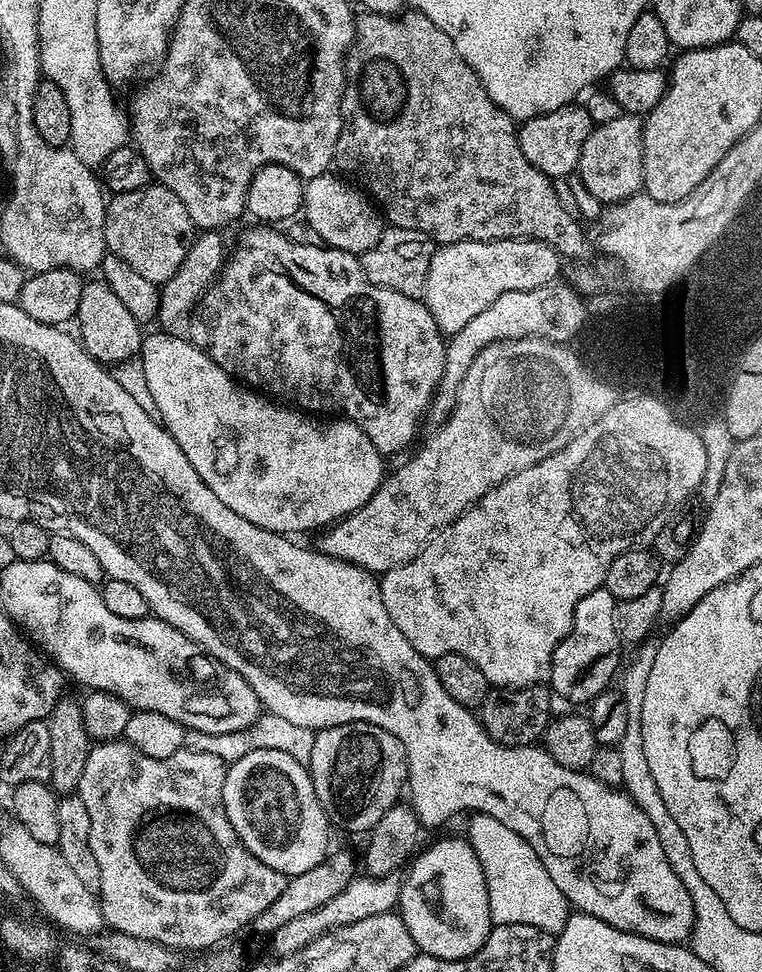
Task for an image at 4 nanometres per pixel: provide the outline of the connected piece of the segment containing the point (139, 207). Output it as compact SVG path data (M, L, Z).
M151 182L144 188L130 190L129 192L115 194L107 201L105 210L105 246L111 255L122 258L142 278L154 282L157 286L163 286L174 277L182 266L183 259L196 239L198 229L193 224L190 214L186 214L186 206L168 188Z

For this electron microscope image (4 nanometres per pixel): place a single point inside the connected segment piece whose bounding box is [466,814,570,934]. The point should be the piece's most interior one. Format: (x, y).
(520, 892)

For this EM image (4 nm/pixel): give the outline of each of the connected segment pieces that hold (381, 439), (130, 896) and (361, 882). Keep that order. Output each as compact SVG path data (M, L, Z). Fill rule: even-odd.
M252 226L248 233L240 240L240 245L227 257L216 282L187 317L188 332L187 339L192 341L194 346L200 348L200 342L212 342L214 350L208 355L223 372L261 393L272 398L279 398L297 409L308 414L335 414L337 417L349 420L357 424L374 442L374 446L381 454L388 452L400 452L416 436L420 428L420 419L426 416L429 411L432 397L436 387L440 384L442 370L444 369L444 349L446 347L445 337L438 330L430 310L425 306L423 299L406 294L398 294L389 288L383 288L377 284L371 284L360 265L360 256L351 252L343 252L337 248L327 246L302 246L298 242L290 242L290 238L280 230L272 226ZM246 296L256 296L256 302L252 300L252 306L256 310L244 312L244 300ZM224 330L224 344L220 344L218 334Z
M106 740L91 745L89 757L86 758L86 766L83 767L81 781L78 782L76 792L78 799L86 806L90 816L89 844L93 851L94 861L98 864L101 874L101 886L98 893L101 912L104 915L104 923L109 929L120 931L122 934L134 935L136 938L150 939L160 943L164 947L183 950L185 953L196 952L199 948L212 950L223 945L227 936L235 934L239 928L247 929L254 917L268 906L287 886L289 877L283 876L278 870L266 866L238 838L234 826L230 826L230 818L224 809L224 774L226 764L219 758L208 753L194 753L181 750L170 758L150 758L142 754L127 740Z
M399 871L380 877L369 875L359 875L342 890L338 896L332 898L324 906L304 915L300 915L294 920L290 920L278 931L270 936L272 948L275 955L288 955L298 951L303 945L308 945L314 938L328 932L330 929L341 928L350 922L361 921L362 918L373 917L374 914L393 911L398 905L401 896L401 886L403 877Z

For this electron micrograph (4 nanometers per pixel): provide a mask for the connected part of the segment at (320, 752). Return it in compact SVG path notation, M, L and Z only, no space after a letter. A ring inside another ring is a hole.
M339 724L319 729L314 736L314 746L310 760L306 765L312 775L314 794L328 815L328 823L333 829L341 828L344 832L361 832L367 834L373 826L401 799L400 791L405 791L408 778L408 755L404 752L402 742L386 730L373 724Z

